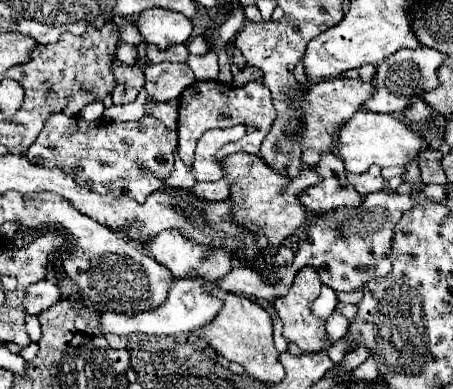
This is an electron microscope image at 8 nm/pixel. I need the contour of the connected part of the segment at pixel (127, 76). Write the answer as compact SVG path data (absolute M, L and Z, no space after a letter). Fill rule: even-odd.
M112 62L110 64L114 78L116 78L116 86L112 92L112 100L114 105L130 104L136 100L136 94L140 92L140 88L144 86L144 72L138 66L126 66L122 62Z

